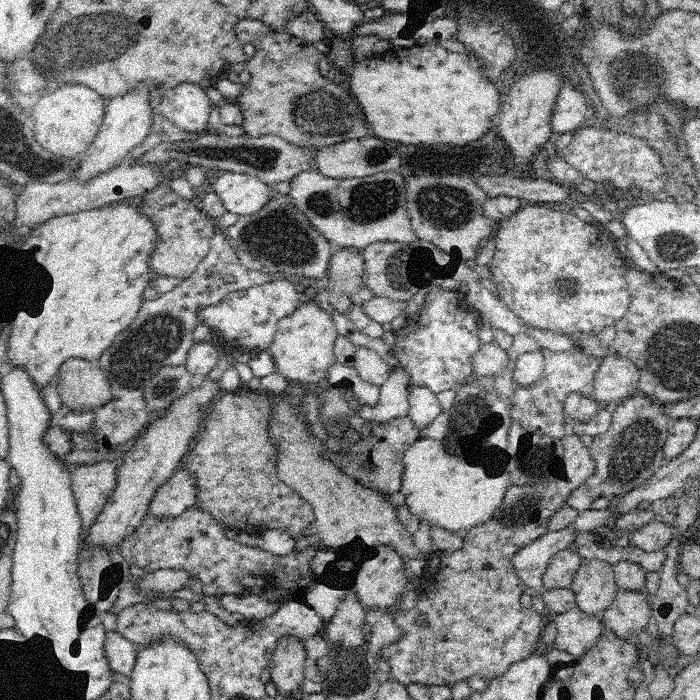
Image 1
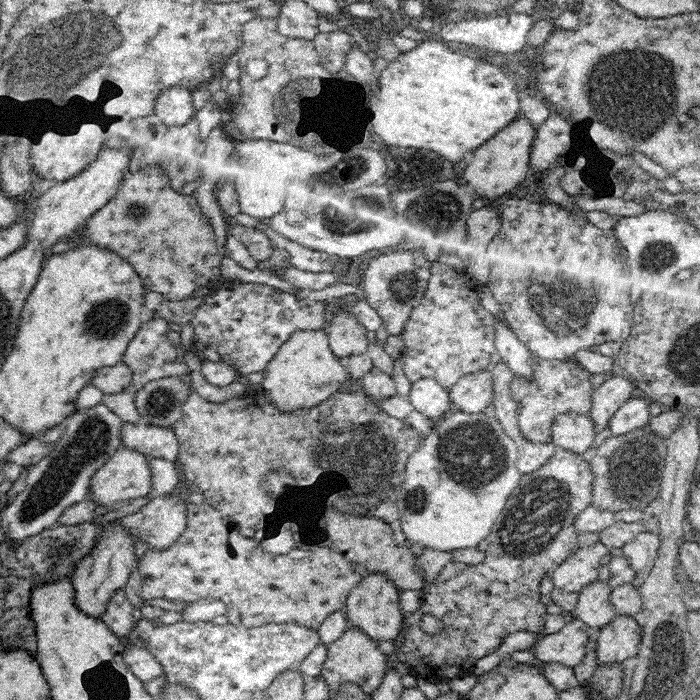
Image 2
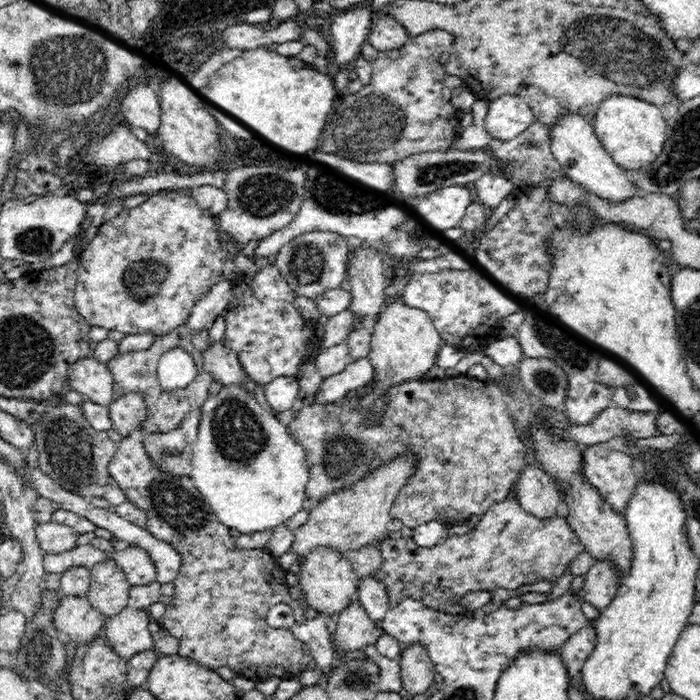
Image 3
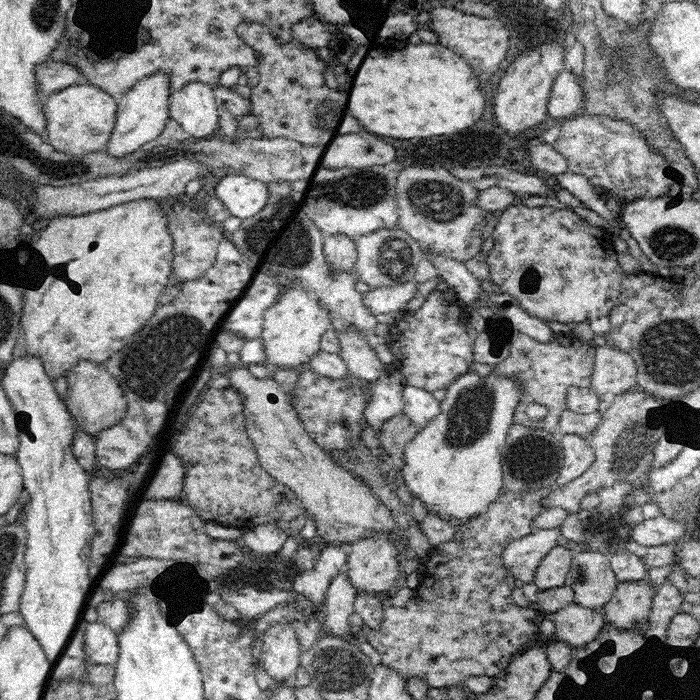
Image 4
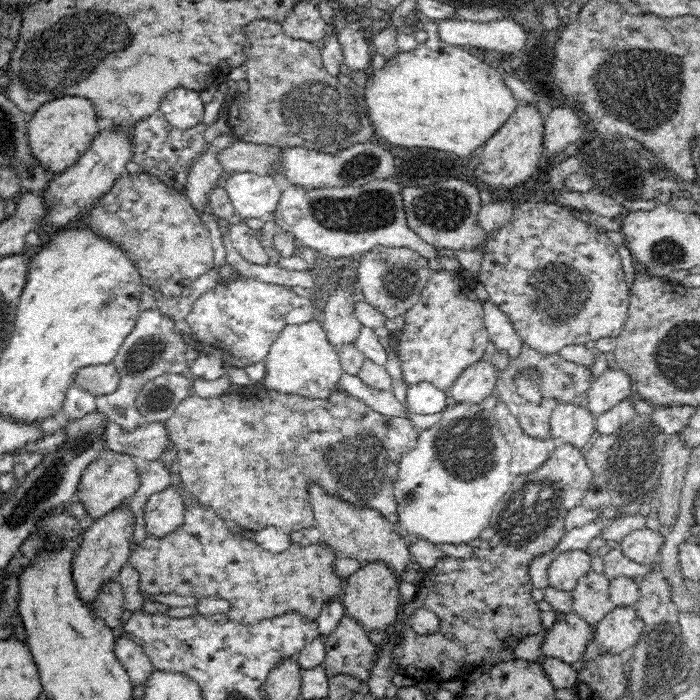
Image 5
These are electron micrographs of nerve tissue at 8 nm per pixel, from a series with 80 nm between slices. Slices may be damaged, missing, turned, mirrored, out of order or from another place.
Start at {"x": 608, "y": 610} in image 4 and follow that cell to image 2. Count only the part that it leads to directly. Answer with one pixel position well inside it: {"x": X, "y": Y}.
{"x": 619, "y": 641}

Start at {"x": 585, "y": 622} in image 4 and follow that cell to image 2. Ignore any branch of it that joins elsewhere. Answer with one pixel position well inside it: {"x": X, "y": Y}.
{"x": 568, "y": 646}

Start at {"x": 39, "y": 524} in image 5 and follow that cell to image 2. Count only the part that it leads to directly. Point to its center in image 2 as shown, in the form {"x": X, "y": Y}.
{"x": 84, "y": 660}

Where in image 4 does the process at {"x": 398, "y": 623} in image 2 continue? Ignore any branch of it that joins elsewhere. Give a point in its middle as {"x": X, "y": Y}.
{"x": 374, "y": 567}

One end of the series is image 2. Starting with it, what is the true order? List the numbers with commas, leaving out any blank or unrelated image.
2, 5, 3, 1, 4

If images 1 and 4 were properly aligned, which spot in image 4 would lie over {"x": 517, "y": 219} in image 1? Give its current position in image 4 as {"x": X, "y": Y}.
{"x": 508, "y": 215}

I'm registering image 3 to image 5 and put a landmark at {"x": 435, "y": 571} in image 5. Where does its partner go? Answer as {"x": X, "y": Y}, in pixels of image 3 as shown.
{"x": 268, "y": 566}

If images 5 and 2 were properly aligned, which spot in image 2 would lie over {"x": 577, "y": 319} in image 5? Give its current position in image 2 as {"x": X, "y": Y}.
{"x": 582, "y": 320}

